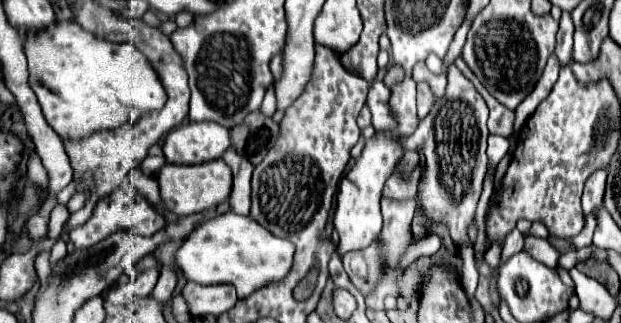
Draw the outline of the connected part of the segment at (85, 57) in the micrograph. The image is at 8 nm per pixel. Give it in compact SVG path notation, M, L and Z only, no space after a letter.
M59 19L47 29L29 31L25 27L17 27L17 33L23 39L23 53L29 65L29 87L37 95L45 121L59 133L61 139L77 139L93 131L115 129L151 109L161 109L165 105L167 97L157 73L151 69L145 55L129 43L115 45L101 41L99 37L81 29L75 21Z

